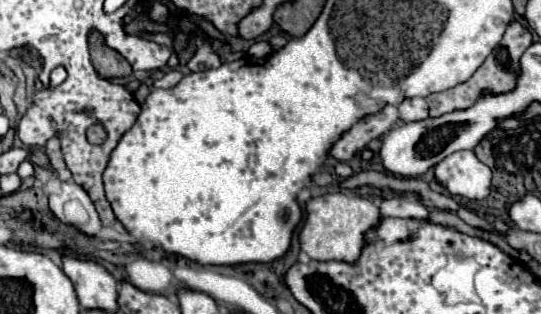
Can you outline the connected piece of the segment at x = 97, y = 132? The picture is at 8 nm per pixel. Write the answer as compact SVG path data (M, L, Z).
M94 124L92 131L87 131L86 137L91 144L101 144L106 138L106 131L101 124Z

